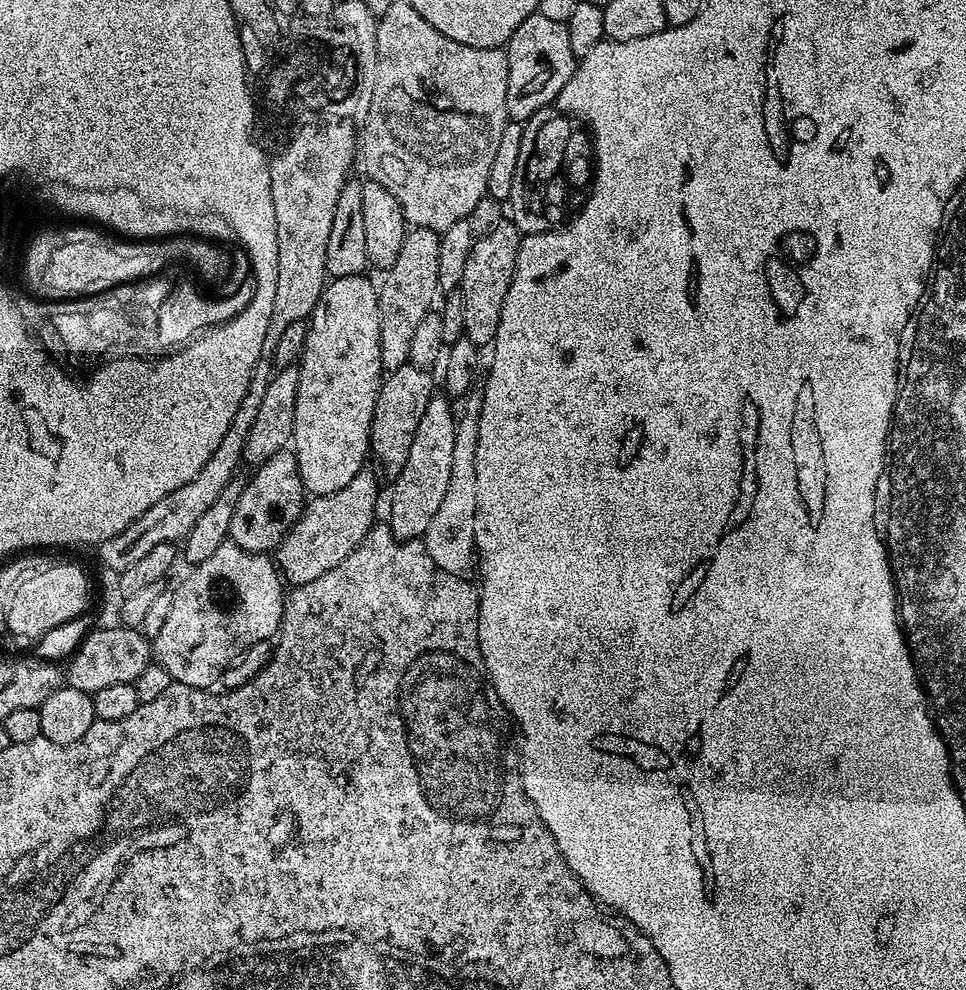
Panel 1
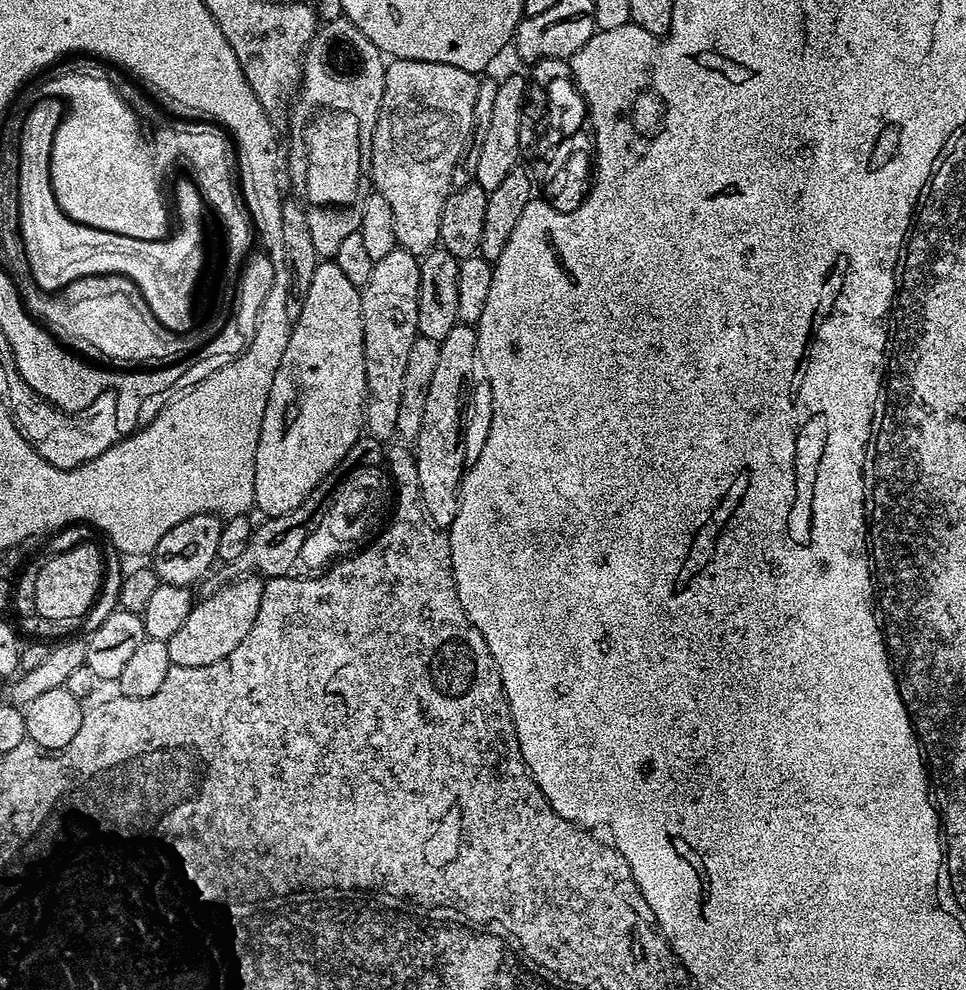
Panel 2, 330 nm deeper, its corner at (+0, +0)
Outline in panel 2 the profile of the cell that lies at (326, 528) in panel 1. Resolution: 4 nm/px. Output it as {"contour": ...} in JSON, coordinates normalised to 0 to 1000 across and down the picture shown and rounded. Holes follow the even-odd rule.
{"contour":[[[264,580],[245,582],[242,586],[231,589],[223,598],[212,601],[211,607],[200,609],[196,622],[188,629],[182,640],[173,646],[176,657],[176,669],[179,675],[204,675],[205,673],[217,673],[217,669],[226,669],[242,657],[259,640],[259,632],[263,632],[263,624],[267,624],[267,612],[271,612],[271,600],[274,587]]]}

